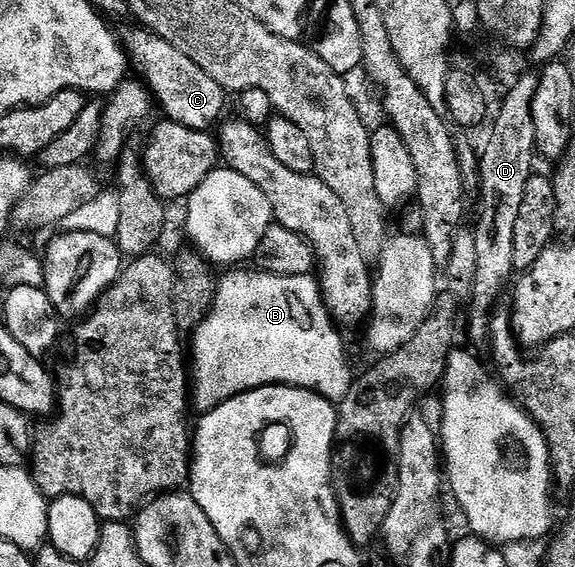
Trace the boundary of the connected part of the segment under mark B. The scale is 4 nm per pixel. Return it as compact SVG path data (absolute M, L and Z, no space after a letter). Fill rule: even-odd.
M230 269L217 285L216 301L210 315L194 328L194 363L192 359L192 399L198 402L199 412L213 411L226 399L257 387L302 387L341 404L350 391L352 374L346 360L346 347L337 335L336 324L322 298L319 280L313 274L300 277L280 277L267 271Z

